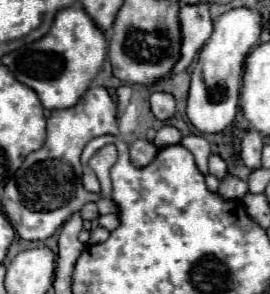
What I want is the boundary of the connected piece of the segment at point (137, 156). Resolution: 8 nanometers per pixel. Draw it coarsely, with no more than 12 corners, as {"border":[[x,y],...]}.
{"border":[[145,139],[131,145],[131,163],[147,167],[157,147]]}

